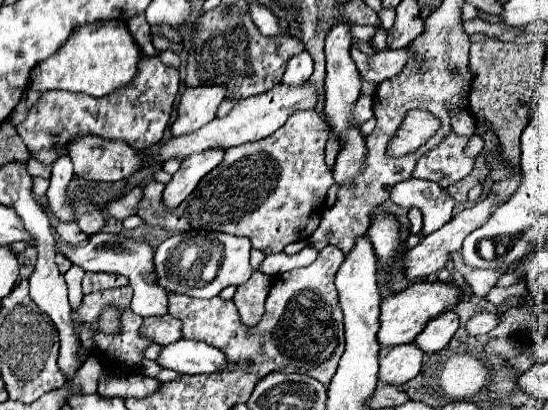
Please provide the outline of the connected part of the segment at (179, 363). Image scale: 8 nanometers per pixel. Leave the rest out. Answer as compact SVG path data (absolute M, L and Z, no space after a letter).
M180 339L172 345L166 345L156 359L164 369L174 369L178 373L196 375L196 373L216 373L226 369L226 355L220 349L204 343Z

